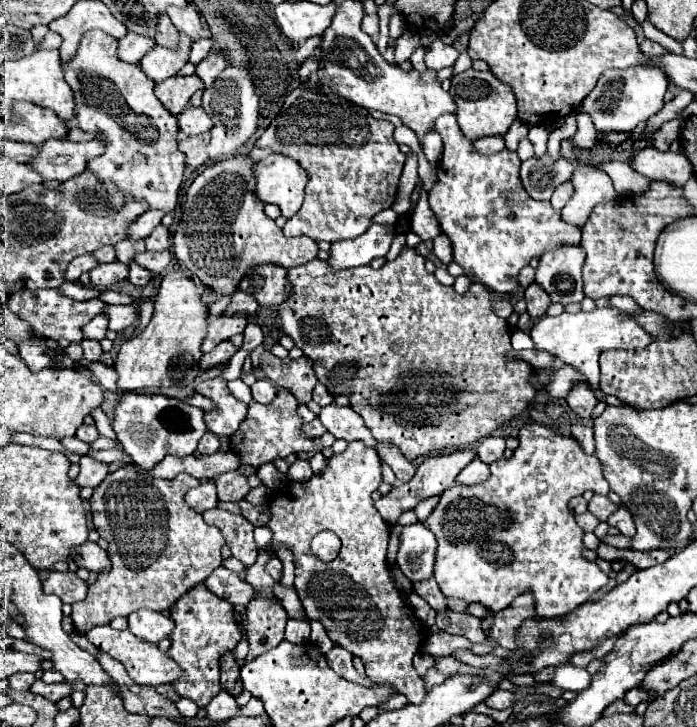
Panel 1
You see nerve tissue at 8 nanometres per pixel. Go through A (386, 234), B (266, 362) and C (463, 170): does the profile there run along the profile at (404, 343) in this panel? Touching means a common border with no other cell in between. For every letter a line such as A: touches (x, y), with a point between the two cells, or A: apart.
A: touches (345, 268)
B: touches (312, 367)
C: touches (492, 288)

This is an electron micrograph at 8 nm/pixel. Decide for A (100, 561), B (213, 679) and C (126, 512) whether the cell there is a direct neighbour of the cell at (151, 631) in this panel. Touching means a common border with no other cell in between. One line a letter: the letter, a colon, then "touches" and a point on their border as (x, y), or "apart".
A: apart
B: touches (174, 624)
C: touches (145, 608)

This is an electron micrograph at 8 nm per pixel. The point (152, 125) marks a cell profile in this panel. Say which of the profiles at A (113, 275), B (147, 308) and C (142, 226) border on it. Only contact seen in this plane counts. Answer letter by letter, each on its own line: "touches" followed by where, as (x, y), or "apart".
A: apart
B: apart
C: touches (156, 210)

